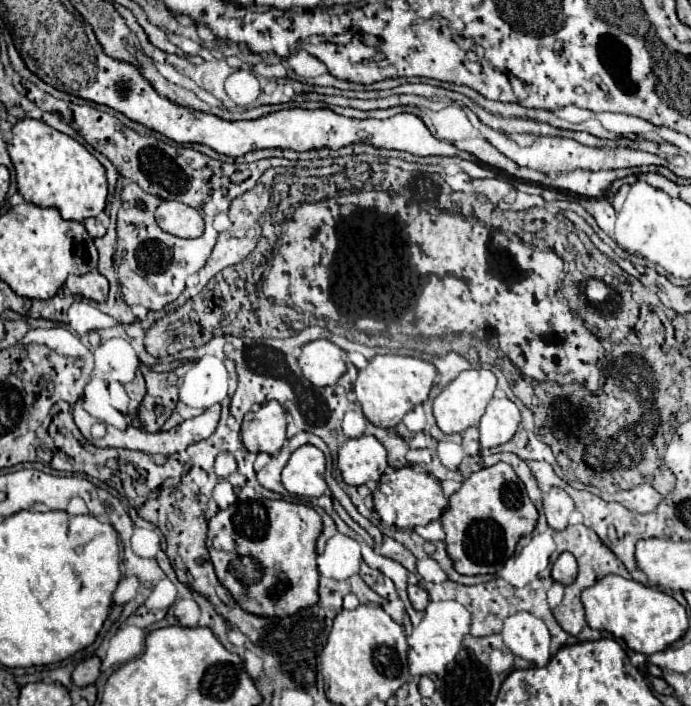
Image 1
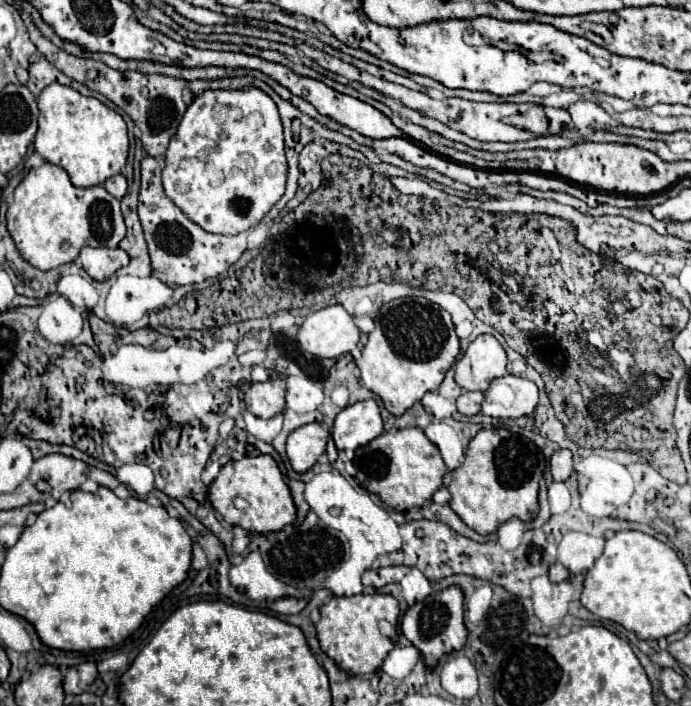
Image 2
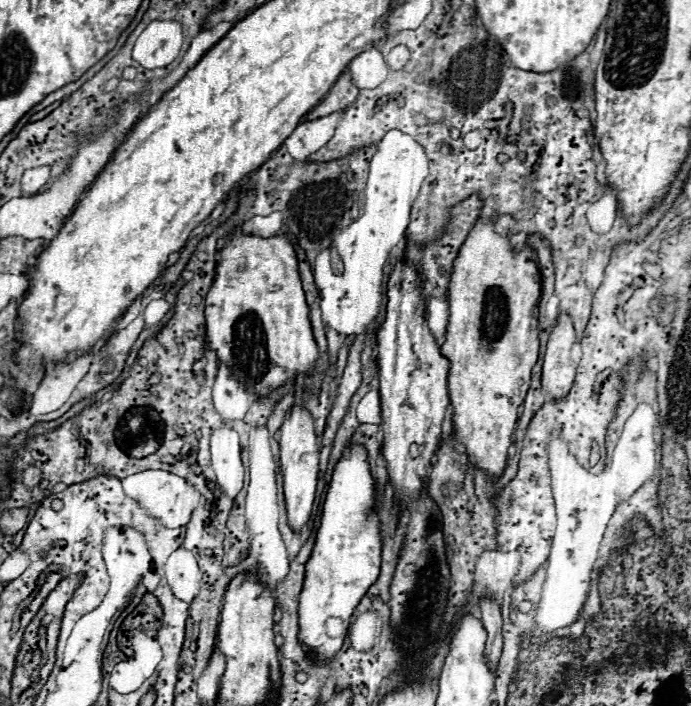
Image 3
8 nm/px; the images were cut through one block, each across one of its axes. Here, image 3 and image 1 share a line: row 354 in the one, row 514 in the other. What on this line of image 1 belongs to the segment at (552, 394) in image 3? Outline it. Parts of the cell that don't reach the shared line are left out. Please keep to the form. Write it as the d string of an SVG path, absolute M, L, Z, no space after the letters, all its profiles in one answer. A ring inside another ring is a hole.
M552 488L548 494L544 494L544 514L550 528L564 530L568 526L568 516L572 510L574 500L562 488Z

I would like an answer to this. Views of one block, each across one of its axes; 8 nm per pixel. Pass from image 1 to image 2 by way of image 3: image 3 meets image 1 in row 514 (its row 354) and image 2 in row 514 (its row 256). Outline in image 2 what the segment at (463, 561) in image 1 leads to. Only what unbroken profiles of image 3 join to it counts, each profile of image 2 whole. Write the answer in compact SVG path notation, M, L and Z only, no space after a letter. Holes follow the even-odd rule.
M506 428L480 430L470 440L464 464L452 472L452 482L448 486L452 494L450 508L462 518L466 526L476 530L478 534L492 534L498 530L500 524L504 524L510 518L520 518L522 522L530 522L538 514L538 482L542 478L542 472L544 472L544 454L532 440L520 434L512 434Z

